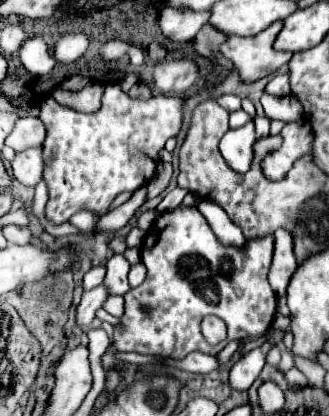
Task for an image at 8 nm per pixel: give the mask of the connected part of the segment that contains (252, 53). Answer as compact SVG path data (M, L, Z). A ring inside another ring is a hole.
M282 21L270 25L254 37L230 37L222 47L222 55L234 63L244 81L256 81L280 69L290 61L292 53L274 49L274 41L282 29Z

